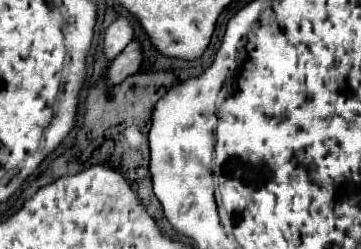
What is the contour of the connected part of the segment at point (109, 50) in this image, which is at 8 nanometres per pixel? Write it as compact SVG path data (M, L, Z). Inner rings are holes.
M126 18L114 20L104 34L104 54L108 60L114 60L132 40L132 28Z

